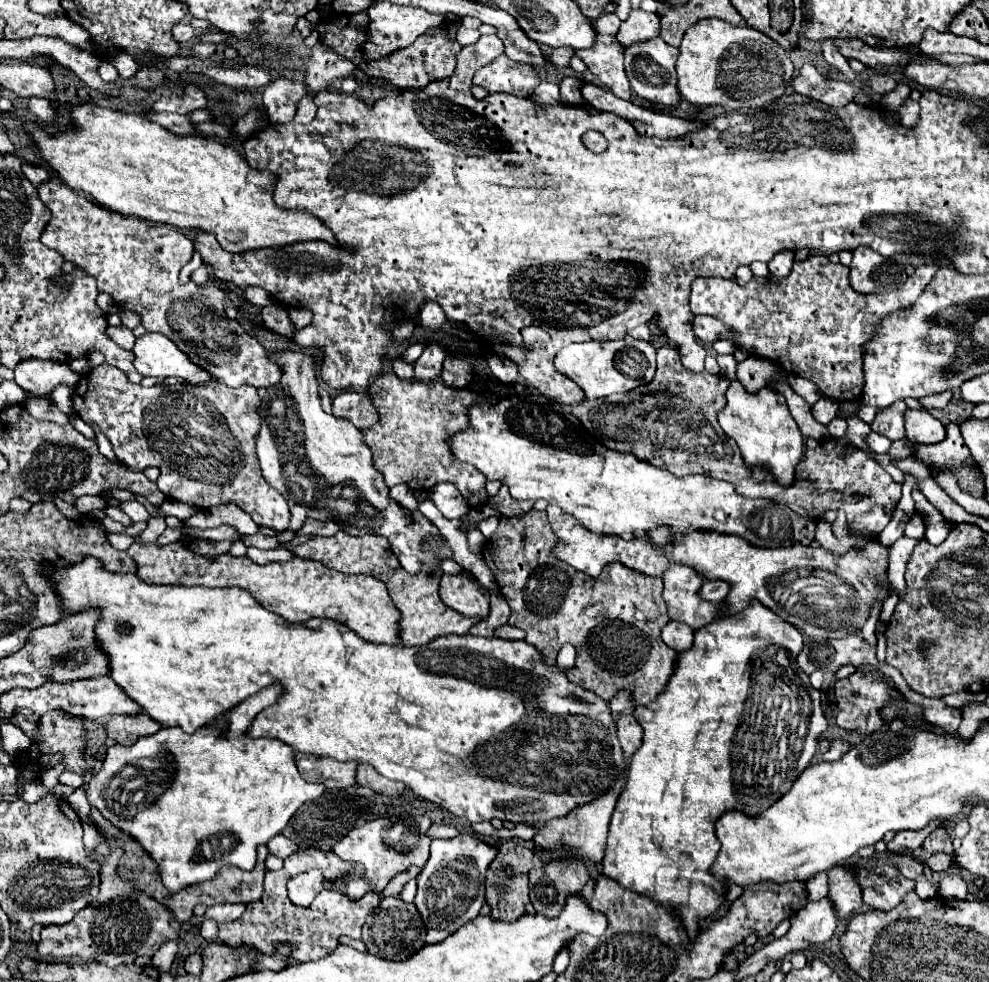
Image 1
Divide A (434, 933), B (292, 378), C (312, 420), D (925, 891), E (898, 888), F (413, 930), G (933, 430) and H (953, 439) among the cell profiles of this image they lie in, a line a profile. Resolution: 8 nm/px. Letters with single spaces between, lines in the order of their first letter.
A
B C
D
E
F
G
H

